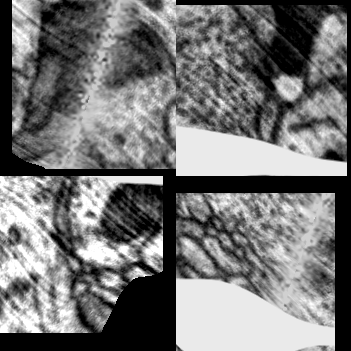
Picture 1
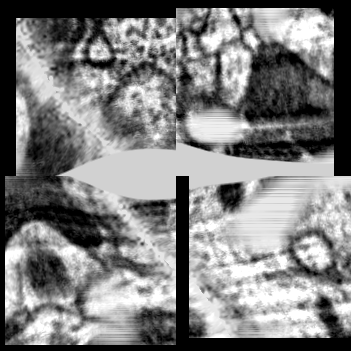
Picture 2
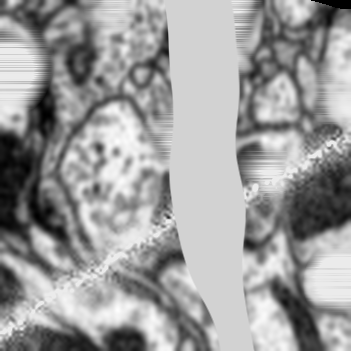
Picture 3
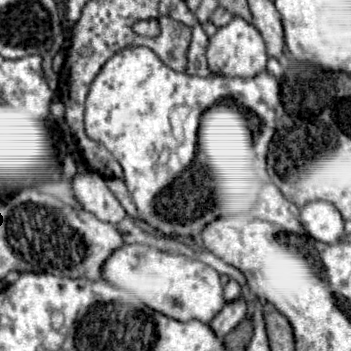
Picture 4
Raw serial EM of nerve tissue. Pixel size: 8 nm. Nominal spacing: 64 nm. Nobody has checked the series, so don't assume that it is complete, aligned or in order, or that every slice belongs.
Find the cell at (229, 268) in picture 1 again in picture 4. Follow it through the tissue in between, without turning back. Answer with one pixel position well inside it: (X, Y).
(237, 50)

